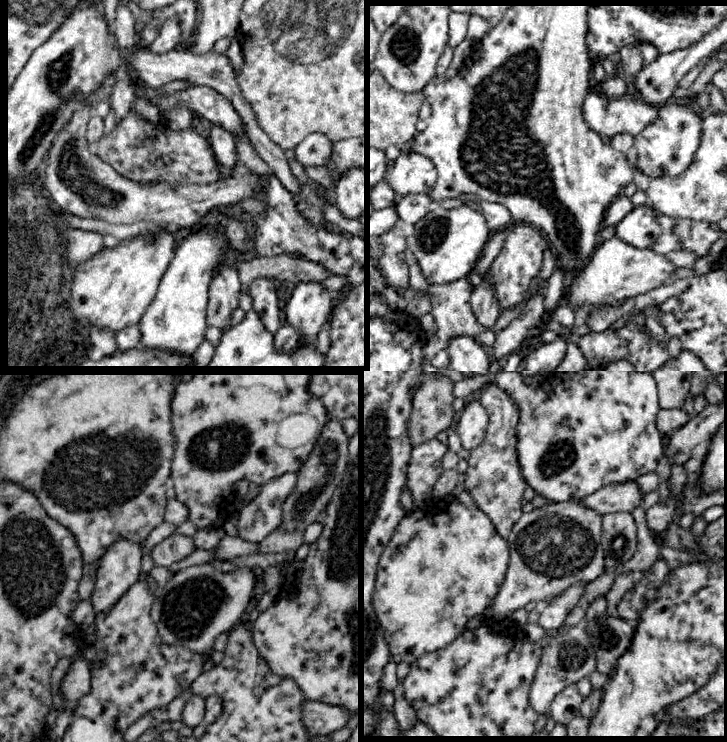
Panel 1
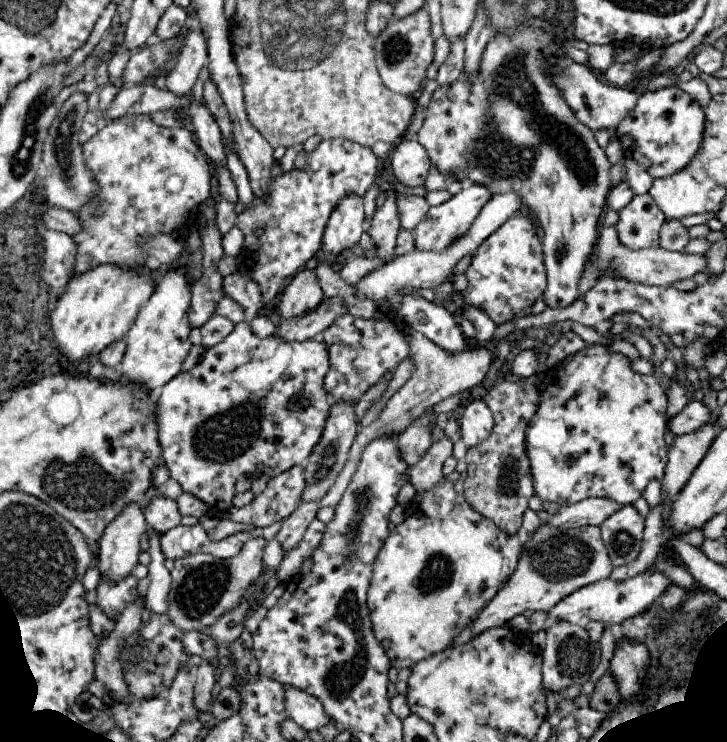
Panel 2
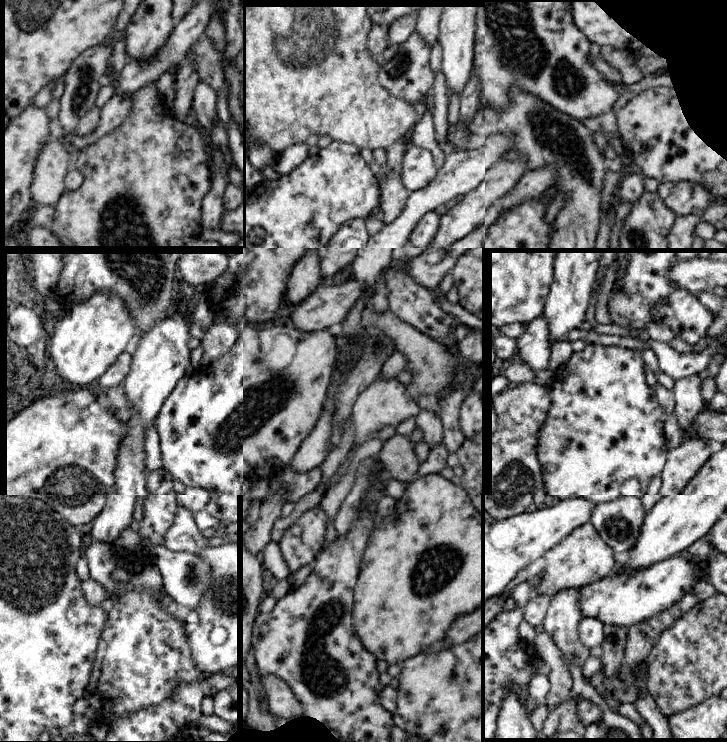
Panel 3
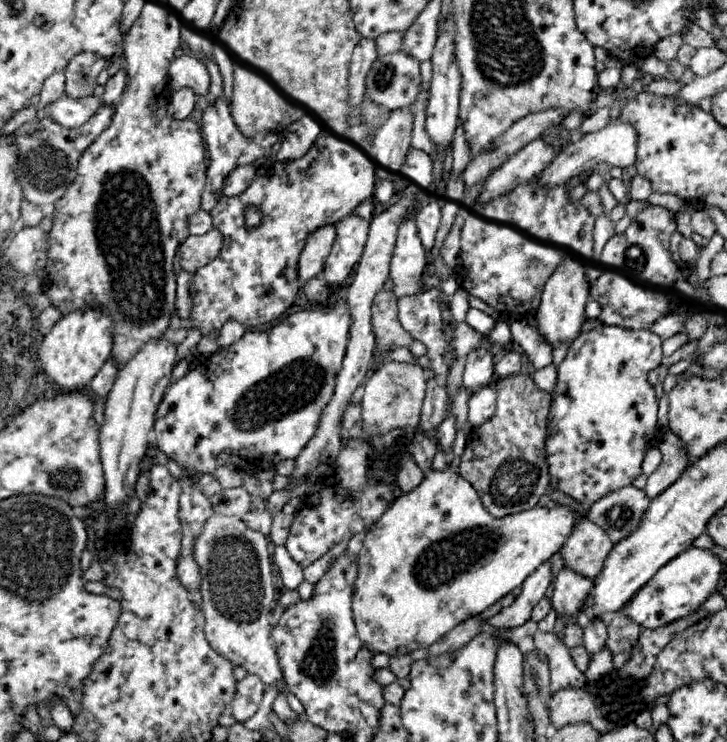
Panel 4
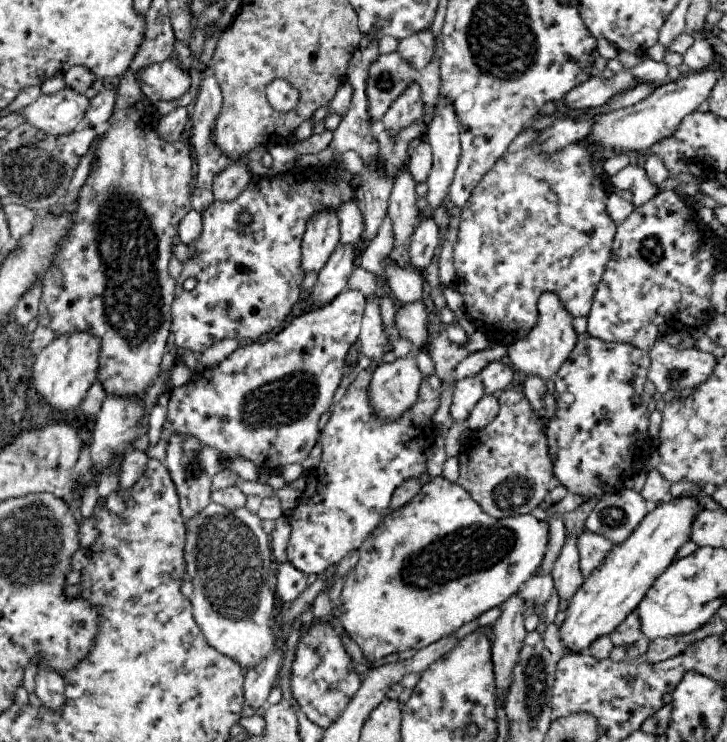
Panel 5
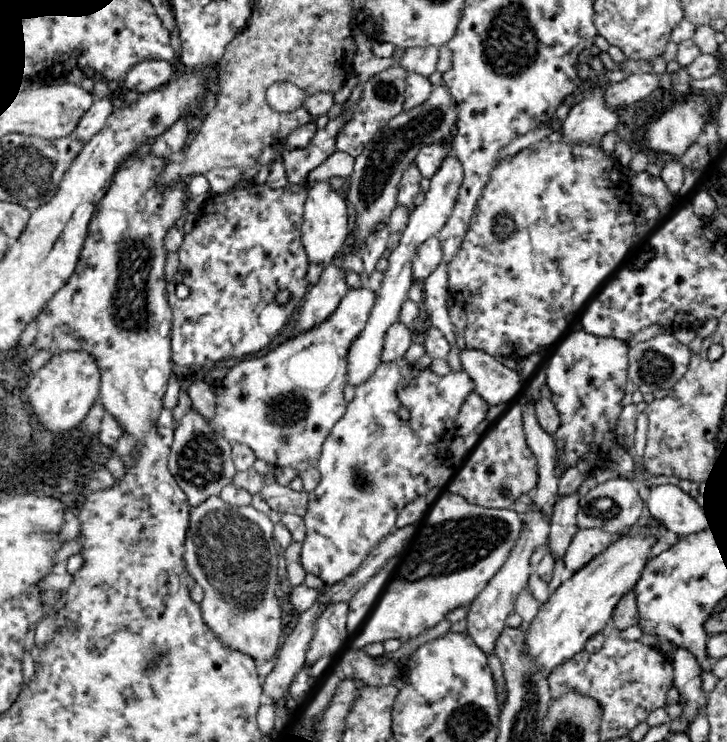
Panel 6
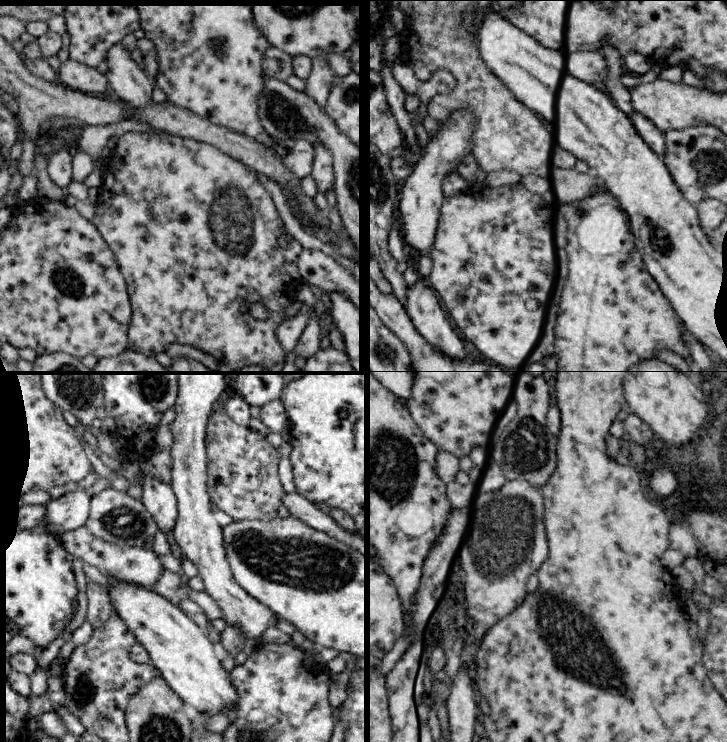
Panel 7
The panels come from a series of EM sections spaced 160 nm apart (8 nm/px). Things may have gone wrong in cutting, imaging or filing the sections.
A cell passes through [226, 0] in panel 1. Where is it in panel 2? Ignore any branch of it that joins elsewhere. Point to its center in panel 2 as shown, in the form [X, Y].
[181, 79]

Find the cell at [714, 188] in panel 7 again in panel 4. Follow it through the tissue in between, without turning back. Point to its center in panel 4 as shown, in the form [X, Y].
[47, 160]

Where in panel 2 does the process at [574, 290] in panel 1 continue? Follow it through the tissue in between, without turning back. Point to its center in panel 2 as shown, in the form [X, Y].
[660, 268]

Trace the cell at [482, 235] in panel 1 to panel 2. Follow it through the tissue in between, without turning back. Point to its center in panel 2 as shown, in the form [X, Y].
[443, 225]

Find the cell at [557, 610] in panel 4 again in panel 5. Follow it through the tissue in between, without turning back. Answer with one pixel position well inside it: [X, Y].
[565, 578]

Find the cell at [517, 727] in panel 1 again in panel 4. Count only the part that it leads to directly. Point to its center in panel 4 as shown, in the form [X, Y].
[449, 712]

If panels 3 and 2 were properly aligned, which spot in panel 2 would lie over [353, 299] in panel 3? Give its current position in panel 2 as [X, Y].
[356, 299]

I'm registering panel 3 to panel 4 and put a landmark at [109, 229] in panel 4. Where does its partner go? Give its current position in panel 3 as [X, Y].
[111, 233]

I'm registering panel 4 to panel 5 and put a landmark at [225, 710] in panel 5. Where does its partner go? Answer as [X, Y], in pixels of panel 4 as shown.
[226, 708]

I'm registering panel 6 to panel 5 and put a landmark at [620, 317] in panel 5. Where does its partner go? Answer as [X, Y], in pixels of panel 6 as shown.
[607, 307]

